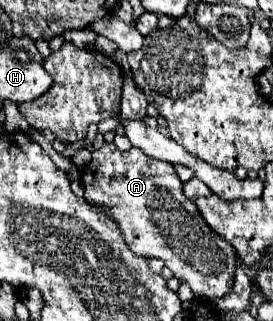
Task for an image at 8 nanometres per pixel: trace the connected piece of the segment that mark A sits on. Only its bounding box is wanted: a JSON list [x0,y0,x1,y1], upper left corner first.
[81,142,237,302]

